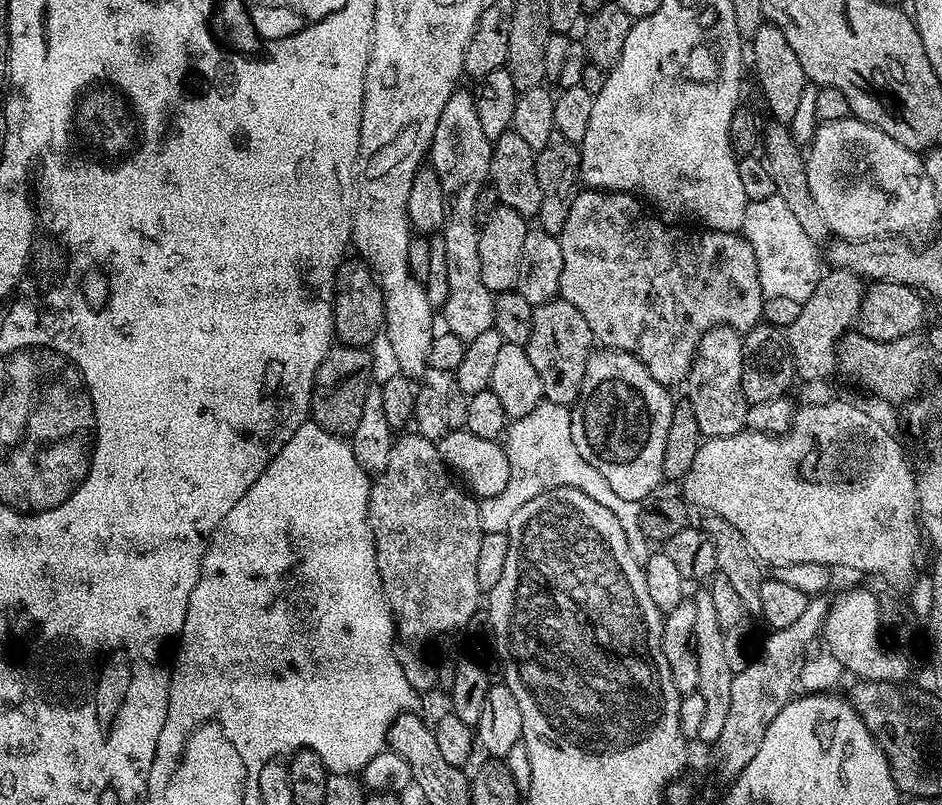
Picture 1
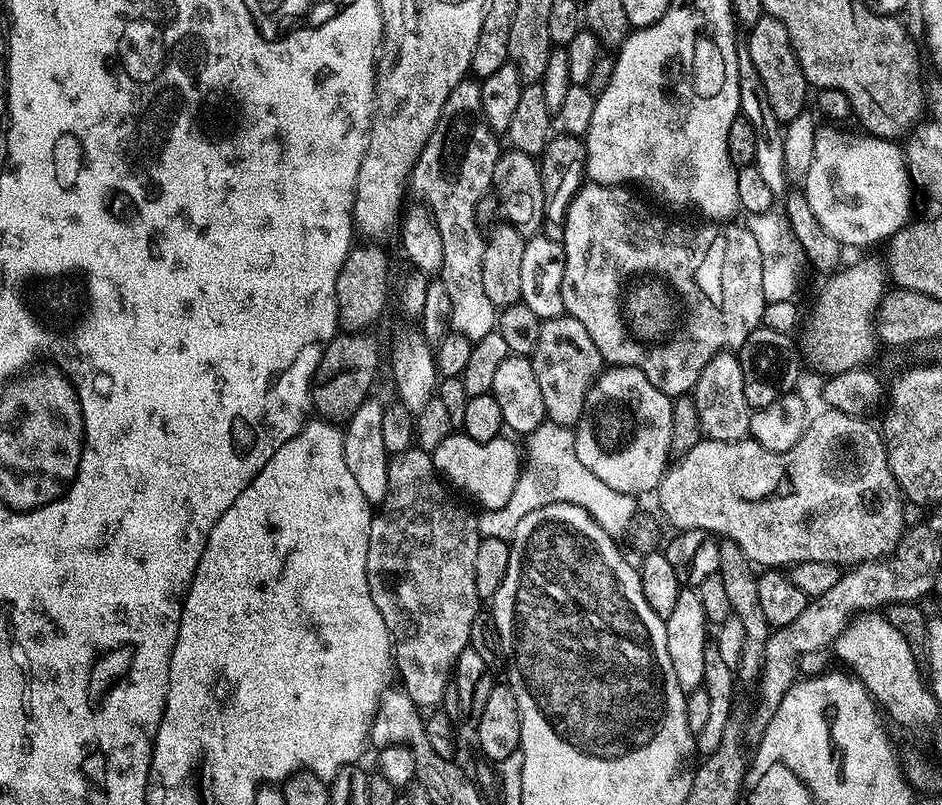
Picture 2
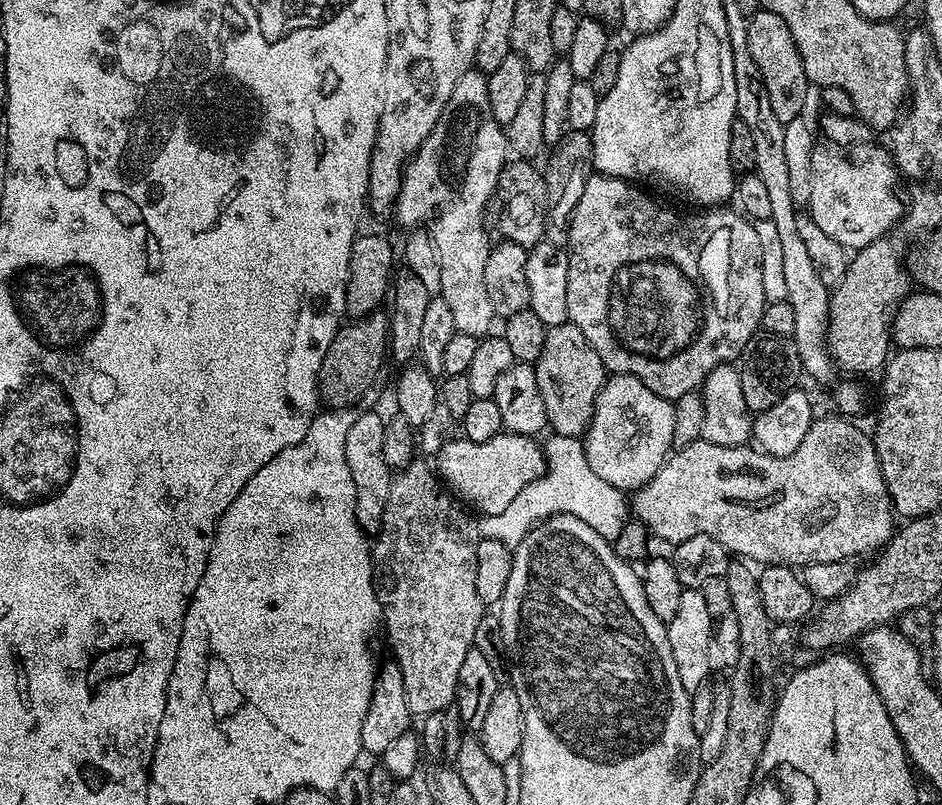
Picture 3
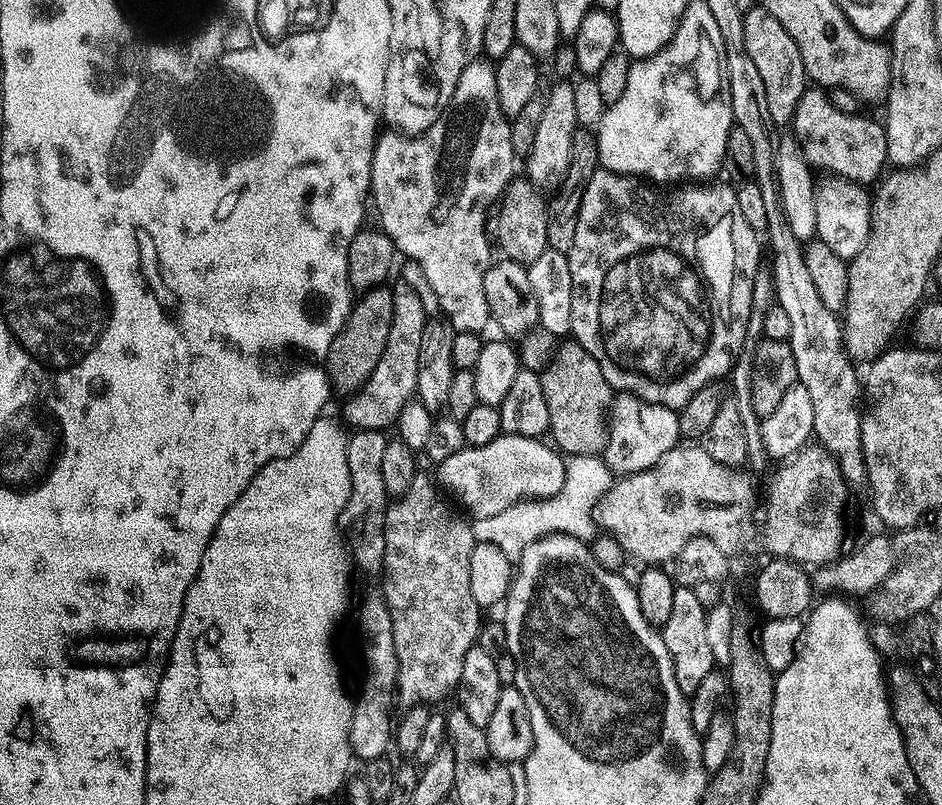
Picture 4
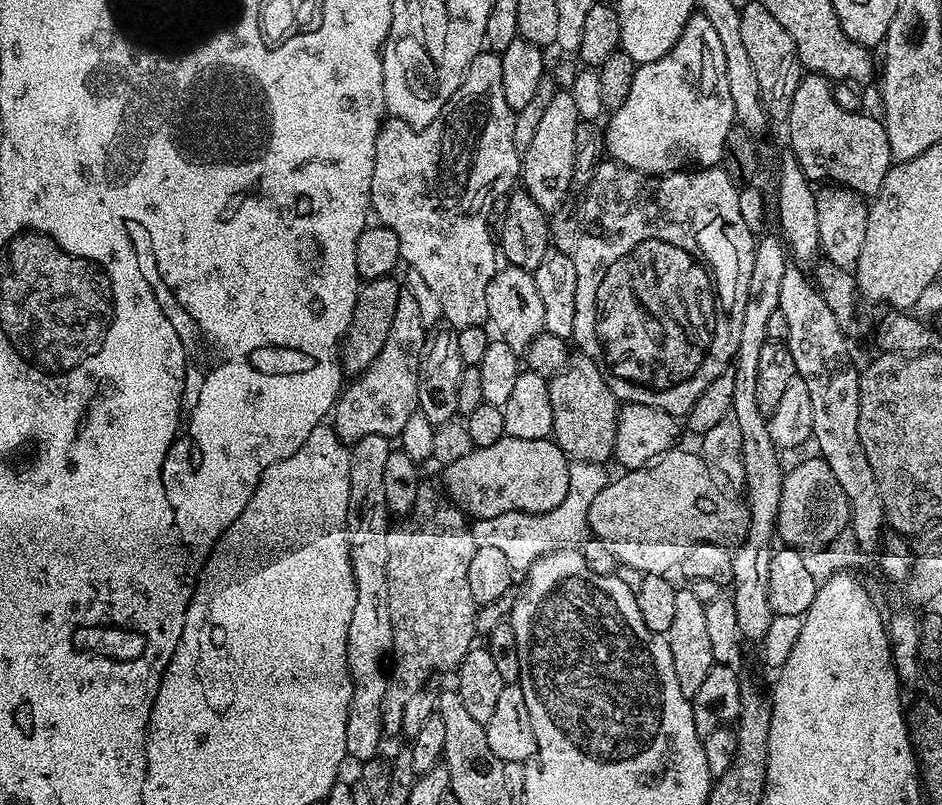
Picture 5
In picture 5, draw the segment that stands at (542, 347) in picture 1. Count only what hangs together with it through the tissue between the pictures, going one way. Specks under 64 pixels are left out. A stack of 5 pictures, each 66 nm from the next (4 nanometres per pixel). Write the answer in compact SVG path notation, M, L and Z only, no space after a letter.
M583 354L573 355L568 365L548 380L548 393L554 443L569 461L607 465L607 460L611 461L614 456L618 401L596 363Z

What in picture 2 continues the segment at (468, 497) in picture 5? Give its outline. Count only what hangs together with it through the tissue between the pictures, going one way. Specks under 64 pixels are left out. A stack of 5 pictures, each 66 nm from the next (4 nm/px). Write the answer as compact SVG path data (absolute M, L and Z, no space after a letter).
M453 431L452 435L442 438L442 442L438 442L438 446L432 451L432 461L436 467L437 473L449 485L461 488L464 492L469 492L478 503L484 507L484 510L500 508L506 502L506 498L510 498L510 494L514 494L514 486L520 477L522 467L522 452L516 449L516 444L512 440L504 440L503 435L494 437L490 442L474 442L474 438L464 435L463 431Z

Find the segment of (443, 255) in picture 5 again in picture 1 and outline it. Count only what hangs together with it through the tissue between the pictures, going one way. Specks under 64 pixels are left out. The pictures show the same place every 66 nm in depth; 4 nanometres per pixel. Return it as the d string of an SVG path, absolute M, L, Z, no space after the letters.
M457 90L446 102L430 145L430 167L438 174L446 194L443 233L446 238L446 261L449 271L449 297L442 307L443 327L466 342L486 334L492 327L494 294L482 282L478 263L478 225L474 215L476 195L489 179L493 141L486 138L478 123L476 98L471 91Z

